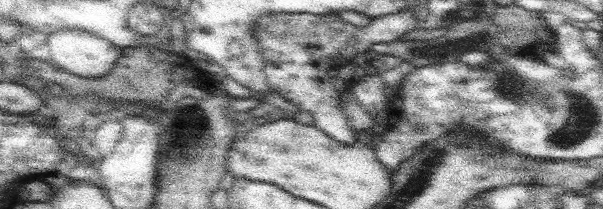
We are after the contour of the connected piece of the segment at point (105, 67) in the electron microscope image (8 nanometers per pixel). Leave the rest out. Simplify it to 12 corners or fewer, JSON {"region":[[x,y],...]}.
{"region":[[85,30],[48,36],[54,64],[84,78],[106,76],[122,49]]}

